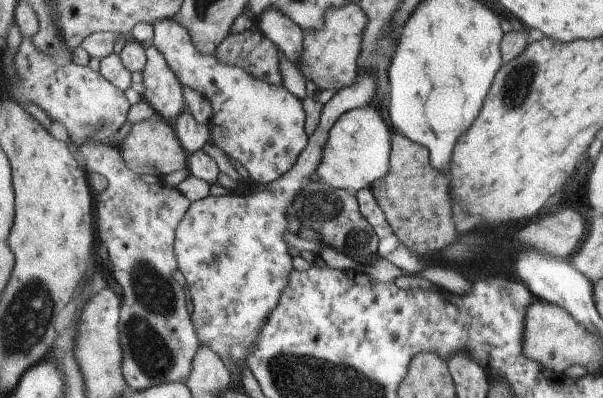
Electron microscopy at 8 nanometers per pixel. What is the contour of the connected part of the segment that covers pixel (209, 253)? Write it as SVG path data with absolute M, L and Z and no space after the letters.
M358 73L355 84L336 92L325 104L319 128L310 137L308 147L299 157L294 168L279 180L266 185L262 192L254 191L249 196L232 191L228 196L208 196L207 198L191 202L191 208L180 222L177 229L175 248L179 259L179 271L183 274L188 285L189 293L194 305L194 325L199 340L210 346L225 362L232 373L232 377L239 381L236 374L238 361L247 366L247 357L252 357L255 339L262 331L263 323L268 321L269 313L279 304L284 290L287 288L292 269L292 255L288 253L290 246L284 241L286 231L286 213L291 211L295 195L308 181L322 159L323 149L329 138L334 124L347 111L370 106L377 95L377 81L375 74L360 76Z

